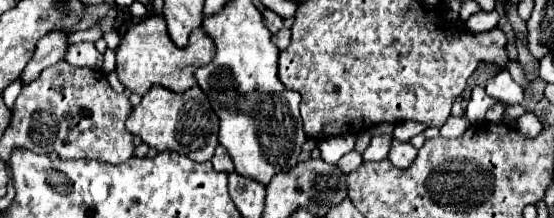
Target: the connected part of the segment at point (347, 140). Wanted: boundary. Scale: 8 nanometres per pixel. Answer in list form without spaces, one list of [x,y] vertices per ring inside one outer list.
[[[339,133],[339,135],[329,135],[327,139],[319,141],[319,151],[321,151],[321,159],[329,161],[329,163],[337,163],[345,153],[353,151],[355,147],[355,137],[349,133]]]

